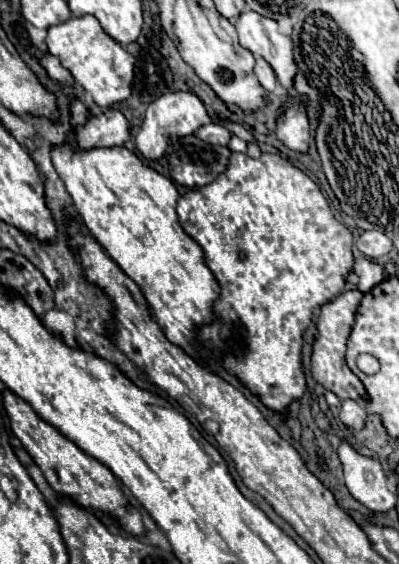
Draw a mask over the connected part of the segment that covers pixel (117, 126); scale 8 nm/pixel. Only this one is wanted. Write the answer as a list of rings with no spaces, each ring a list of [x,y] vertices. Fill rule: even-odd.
[[[107,109],[99,117],[91,117],[75,135],[75,141],[83,149],[91,147],[115,147],[129,139],[129,121],[117,109]]]

